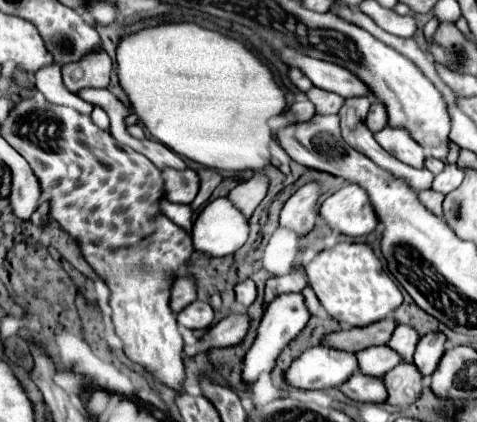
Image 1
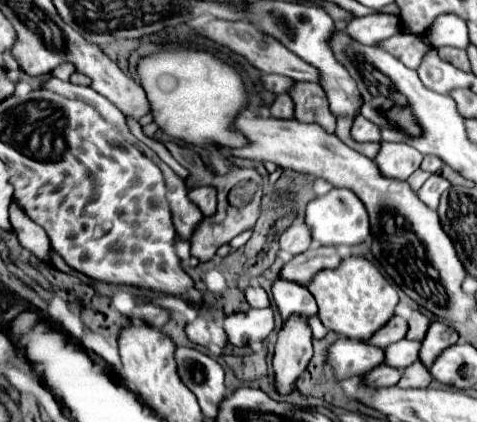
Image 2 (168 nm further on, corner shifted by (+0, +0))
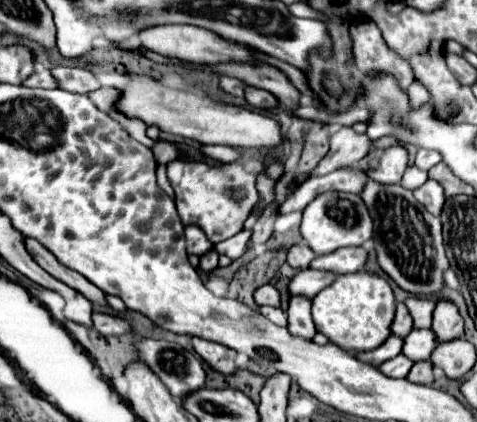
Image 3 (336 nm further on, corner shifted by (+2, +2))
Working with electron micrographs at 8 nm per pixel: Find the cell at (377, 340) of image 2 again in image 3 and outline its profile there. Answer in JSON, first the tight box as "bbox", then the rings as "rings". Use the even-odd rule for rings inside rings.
{"bbox":[392,302,412,338],"rings":[[[398,302],[398,308],[396,308],[396,318],[392,322],[392,334],[398,334],[402,338],[406,338],[412,330],[412,316],[406,308],[406,304]]]}

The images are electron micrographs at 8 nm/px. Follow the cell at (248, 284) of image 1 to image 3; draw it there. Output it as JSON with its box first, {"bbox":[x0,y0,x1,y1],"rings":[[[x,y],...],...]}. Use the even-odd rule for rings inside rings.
{"bbox":[254,284,280,306],"rings":[[[266,284],[266,286],[260,286],[254,294],[256,298],[256,304],[258,306],[280,306],[280,292],[272,286],[272,284]]]}

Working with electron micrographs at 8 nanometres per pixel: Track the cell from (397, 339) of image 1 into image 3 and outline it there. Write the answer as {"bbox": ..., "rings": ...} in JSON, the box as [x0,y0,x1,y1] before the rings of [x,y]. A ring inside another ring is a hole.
{"bbox":[406,296,436,328],"rings":[[[412,296],[406,298],[406,306],[414,318],[414,328],[430,328],[432,324],[432,312],[436,306],[434,298],[424,298],[424,296]]]}

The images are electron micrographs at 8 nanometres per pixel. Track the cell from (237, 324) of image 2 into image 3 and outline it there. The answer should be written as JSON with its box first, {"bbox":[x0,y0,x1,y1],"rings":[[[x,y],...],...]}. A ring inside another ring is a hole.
{"bbox":[260,306,288,326],"rings":[[[262,306],[260,308],[260,312],[268,318],[268,320],[272,320],[274,324],[278,324],[278,326],[286,326],[288,324],[288,316],[280,310],[280,308],[272,308],[272,306]]]}

